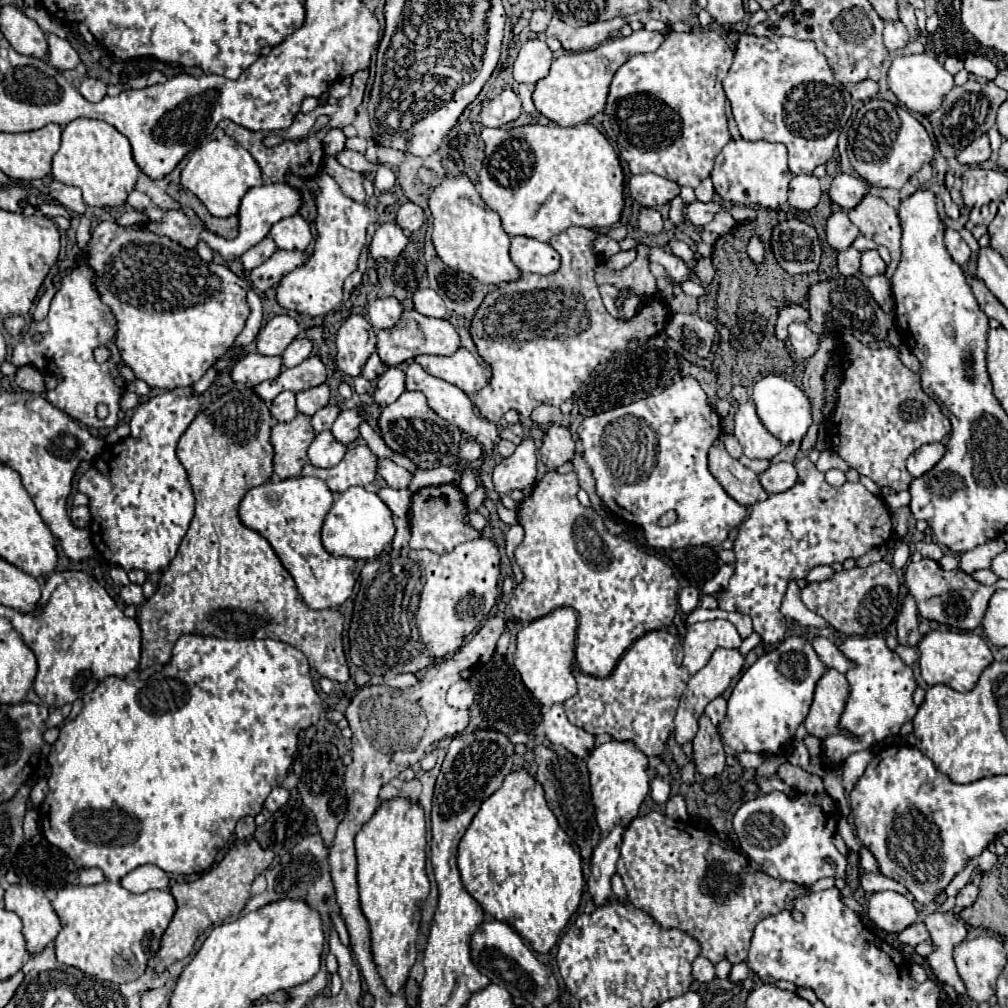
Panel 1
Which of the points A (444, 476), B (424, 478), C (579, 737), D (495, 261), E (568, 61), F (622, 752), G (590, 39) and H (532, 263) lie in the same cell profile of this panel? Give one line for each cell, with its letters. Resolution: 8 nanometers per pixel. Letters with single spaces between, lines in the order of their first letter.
A B
C
D
E
F
G
H

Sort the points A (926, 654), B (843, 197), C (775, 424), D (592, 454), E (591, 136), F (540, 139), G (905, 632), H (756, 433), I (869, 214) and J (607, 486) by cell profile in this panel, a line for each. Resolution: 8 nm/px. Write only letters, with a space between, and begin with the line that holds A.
A
B
C
D J
E F
G
H
I

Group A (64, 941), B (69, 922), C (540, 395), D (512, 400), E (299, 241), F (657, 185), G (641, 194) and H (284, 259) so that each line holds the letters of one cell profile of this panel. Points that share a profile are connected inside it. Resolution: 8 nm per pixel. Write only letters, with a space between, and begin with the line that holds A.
A B
C D
E
F G
H

